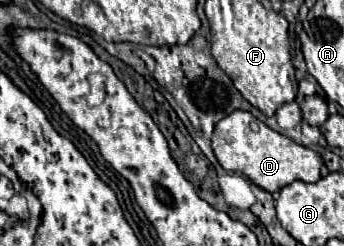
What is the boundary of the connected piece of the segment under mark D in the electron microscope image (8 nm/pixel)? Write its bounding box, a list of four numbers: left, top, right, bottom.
[213,110,321,192]

